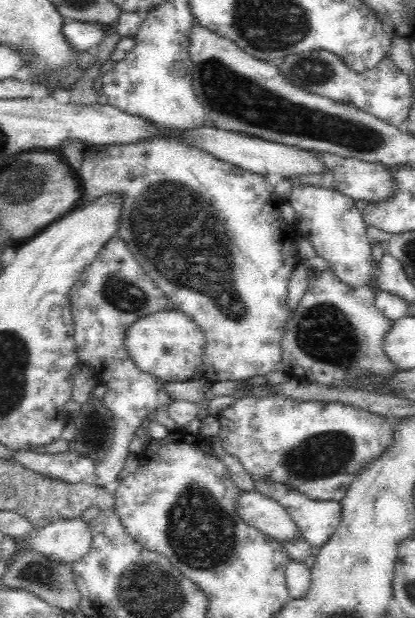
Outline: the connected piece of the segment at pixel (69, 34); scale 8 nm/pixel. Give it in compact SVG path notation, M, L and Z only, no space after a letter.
M65 20L62 32L70 45L82 52L94 52L105 37L102 24L75 20Z

